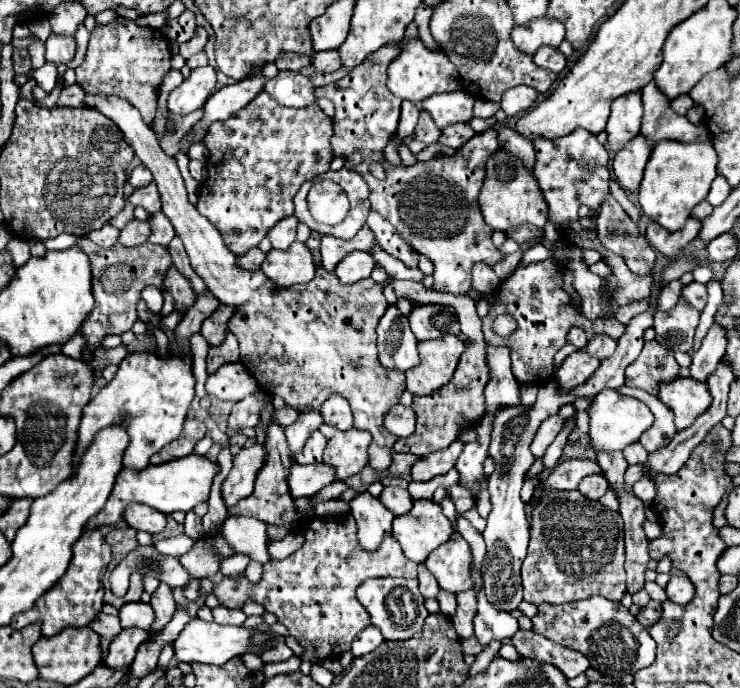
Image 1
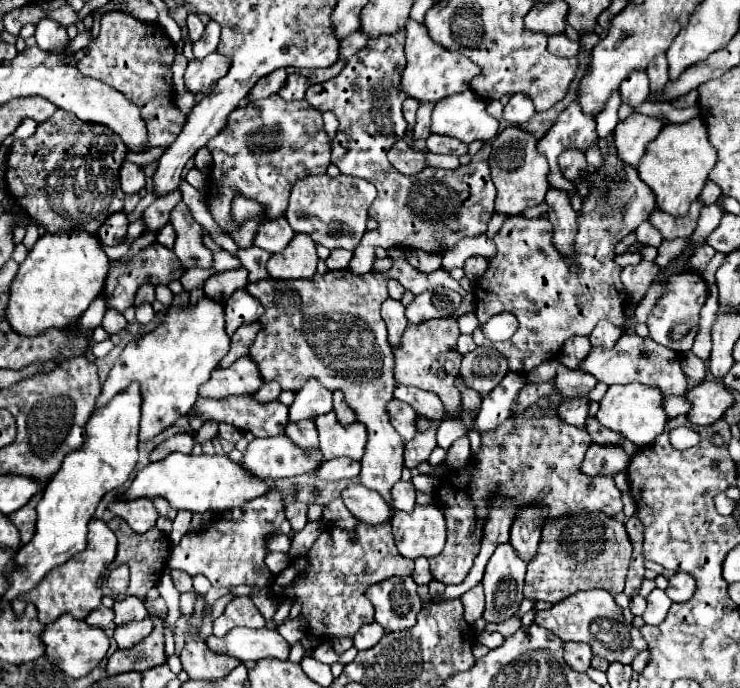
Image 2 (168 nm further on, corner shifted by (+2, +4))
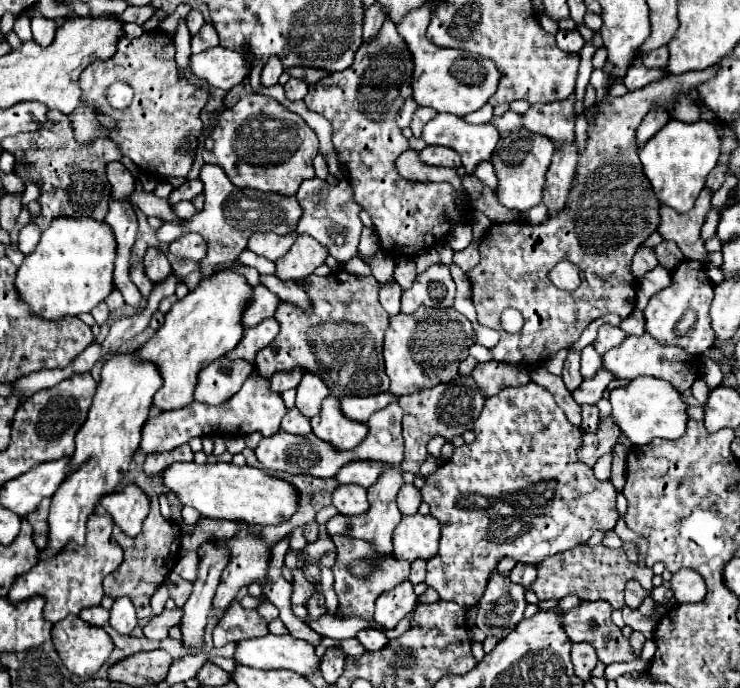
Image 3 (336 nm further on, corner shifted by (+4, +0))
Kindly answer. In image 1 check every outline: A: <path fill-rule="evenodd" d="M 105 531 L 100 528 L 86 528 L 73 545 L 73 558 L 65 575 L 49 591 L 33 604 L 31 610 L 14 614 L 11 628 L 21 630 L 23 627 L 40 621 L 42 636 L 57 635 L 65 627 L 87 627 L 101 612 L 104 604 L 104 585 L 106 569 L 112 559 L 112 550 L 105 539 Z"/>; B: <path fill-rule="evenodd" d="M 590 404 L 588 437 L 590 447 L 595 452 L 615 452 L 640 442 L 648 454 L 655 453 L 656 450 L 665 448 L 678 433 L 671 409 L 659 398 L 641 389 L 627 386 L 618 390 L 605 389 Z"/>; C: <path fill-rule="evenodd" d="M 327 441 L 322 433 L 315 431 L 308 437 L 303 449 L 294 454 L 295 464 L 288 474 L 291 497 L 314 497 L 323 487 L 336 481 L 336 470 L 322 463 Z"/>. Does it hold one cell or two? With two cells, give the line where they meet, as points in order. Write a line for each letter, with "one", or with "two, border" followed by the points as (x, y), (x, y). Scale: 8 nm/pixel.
A: one
B: two, border (617, 392), (638, 398), (653, 416), (652, 425), (638, 438), (639, 441)
C: two, border (295, 462), (301, 464), (321, 462)

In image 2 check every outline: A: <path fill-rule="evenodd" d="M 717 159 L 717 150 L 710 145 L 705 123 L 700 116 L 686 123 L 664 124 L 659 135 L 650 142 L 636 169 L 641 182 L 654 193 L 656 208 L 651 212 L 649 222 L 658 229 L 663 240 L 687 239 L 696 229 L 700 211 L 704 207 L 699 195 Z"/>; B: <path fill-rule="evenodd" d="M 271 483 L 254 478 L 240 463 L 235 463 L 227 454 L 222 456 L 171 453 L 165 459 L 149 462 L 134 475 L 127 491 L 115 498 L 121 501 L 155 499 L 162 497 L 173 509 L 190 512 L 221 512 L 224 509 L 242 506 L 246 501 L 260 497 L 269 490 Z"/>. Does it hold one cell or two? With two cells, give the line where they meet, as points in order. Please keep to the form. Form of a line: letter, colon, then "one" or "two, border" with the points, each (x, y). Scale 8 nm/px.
A: two, border (698, 200), (680, 217), (675, 217), (658, 207), (656, 208)
B: one

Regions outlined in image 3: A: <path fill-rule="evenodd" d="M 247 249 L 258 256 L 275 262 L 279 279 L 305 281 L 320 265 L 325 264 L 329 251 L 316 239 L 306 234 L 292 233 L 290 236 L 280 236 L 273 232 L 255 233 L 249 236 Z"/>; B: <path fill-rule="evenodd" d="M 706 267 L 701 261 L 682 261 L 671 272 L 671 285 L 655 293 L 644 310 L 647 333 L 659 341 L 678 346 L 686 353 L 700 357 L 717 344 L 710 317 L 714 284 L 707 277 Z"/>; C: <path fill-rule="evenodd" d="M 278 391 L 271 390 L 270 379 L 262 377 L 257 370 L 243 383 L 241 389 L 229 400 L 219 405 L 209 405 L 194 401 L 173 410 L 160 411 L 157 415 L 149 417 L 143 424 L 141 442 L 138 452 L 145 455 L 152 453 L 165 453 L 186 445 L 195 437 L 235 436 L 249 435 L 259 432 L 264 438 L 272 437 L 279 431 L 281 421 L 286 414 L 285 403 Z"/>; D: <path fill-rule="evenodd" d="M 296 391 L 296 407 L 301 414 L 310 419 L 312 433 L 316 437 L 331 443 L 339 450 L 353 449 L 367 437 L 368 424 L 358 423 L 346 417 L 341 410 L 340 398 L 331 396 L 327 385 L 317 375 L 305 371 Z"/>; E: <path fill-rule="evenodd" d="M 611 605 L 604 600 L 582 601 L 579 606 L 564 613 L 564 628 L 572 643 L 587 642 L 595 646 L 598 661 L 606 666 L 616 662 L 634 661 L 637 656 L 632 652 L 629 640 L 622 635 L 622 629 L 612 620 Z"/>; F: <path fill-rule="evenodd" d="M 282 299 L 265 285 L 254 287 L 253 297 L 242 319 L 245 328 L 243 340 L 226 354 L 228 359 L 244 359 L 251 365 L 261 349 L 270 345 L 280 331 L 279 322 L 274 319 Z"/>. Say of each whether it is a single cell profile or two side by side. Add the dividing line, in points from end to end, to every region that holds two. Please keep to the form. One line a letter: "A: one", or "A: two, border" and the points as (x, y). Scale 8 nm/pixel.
A: two, border (296, 234), (288, 250), (273, 261)
B: one
C: one
D: two, border (330, 394), (321, 403), (318, 413), (310, 419)
E: one
F: two, border (273, 318), (266, 318), (254, 326), (245, 328)

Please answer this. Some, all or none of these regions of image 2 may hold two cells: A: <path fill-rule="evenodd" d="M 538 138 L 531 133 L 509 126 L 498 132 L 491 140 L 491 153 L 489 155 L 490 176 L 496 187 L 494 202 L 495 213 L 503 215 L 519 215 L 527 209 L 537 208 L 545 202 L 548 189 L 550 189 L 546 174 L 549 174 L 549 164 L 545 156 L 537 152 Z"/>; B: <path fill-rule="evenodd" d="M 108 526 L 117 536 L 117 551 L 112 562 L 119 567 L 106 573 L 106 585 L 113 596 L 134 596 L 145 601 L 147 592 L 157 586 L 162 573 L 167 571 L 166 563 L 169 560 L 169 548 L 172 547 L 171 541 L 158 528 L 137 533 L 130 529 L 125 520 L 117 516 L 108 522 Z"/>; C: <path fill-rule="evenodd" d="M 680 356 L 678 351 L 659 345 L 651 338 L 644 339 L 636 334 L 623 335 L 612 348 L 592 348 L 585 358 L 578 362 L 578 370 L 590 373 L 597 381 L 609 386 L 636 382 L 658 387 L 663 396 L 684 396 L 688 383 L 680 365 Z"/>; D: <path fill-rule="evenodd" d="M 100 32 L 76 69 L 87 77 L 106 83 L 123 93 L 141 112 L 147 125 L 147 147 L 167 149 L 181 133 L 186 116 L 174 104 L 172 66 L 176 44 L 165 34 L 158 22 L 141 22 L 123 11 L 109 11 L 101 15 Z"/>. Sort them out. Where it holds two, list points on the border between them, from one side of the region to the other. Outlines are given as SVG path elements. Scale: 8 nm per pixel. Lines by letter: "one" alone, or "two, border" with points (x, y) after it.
A: one
B: two, border (119, 565), (125, 563), (129, 570), (127, 587), (123, 595)
C: one
D: one

